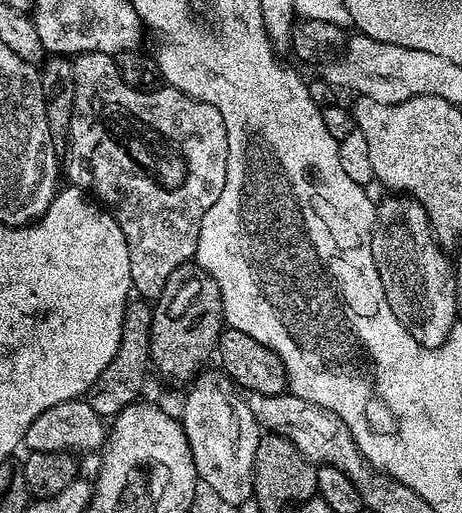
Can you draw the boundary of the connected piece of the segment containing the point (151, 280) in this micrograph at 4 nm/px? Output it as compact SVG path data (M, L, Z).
M82 52L72 57L72 61L75 70L75 98L73 99L73 116L69 119L67 133L67 155L63 160L64 167L65 164L69 167L68 183L82 193L92 193L112 214L115 222L119 222L119 230L123 230L127 258L131 262L133 292L146 301L156 301L164 297L167 278L171 278L174 270L190 263L196 257L199 226L203 222L203 214L207 214L207 210L215 206L215 198L223 194L223 182L227 182L227 130L223 126L223 118L219 110L215 110L215 106L202 100L192 100L190 96L183 94L177 88L158 86L152 90L142 90L127 86L127 82L123 82L119 74L116 59L102 52Z

